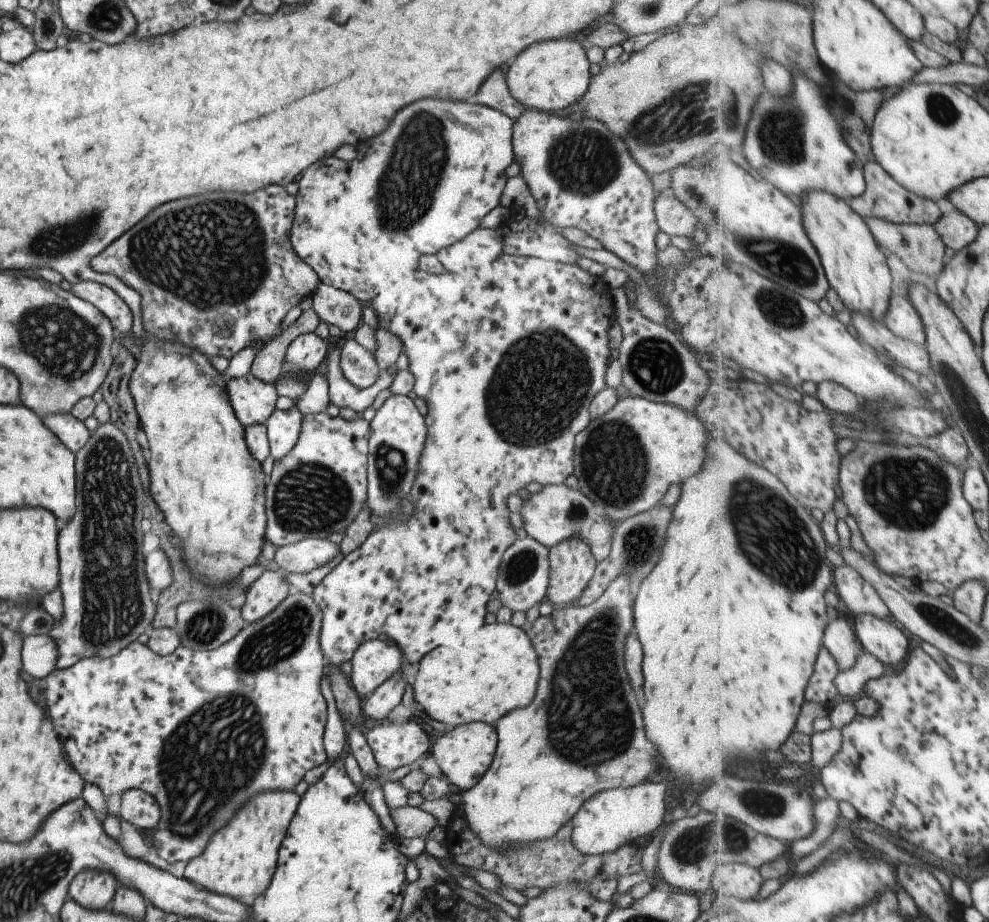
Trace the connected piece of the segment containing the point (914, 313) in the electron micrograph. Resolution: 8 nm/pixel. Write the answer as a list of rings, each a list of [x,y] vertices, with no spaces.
[[[892,296],[889,312],[882,323],[903,340],[920,345],[927,343],[924,318],[906,296]]]

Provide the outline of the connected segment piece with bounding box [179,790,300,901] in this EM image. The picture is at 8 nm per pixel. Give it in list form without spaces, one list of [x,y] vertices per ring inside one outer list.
[[[267,790],[259,792],[243,804],[243,808],[223,828],[209,836],[203,852],[179,867],[179,874],[197,887],[218,895],[249,901],[269,886],[275,867],[277,851],[300,797],[293,791]]]

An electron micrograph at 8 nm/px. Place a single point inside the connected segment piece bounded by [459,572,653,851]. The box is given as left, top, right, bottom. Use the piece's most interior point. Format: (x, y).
(538, 779)

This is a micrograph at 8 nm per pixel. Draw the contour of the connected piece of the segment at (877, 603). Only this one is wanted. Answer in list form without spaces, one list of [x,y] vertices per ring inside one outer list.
[[[845,564],[835,567],[836,589],[843,602],[843,610],[855,619],[859,614],[873,614],[879,618],[892,619],[892,612],[882,596],[855,568]]]

